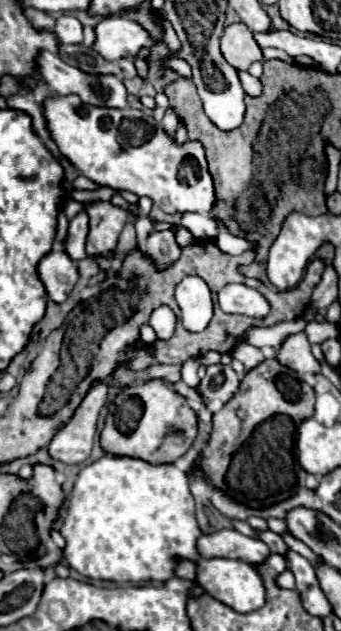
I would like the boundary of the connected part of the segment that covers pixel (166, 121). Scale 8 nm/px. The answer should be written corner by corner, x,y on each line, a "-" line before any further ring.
168,106
168,108
166,108
166,114
164,114
164,118
162,118
162,126
166,126
166,132
168,132
168,134
174,134
174,132
176,132
176,124
178,124
178,116
176,116
174,108

